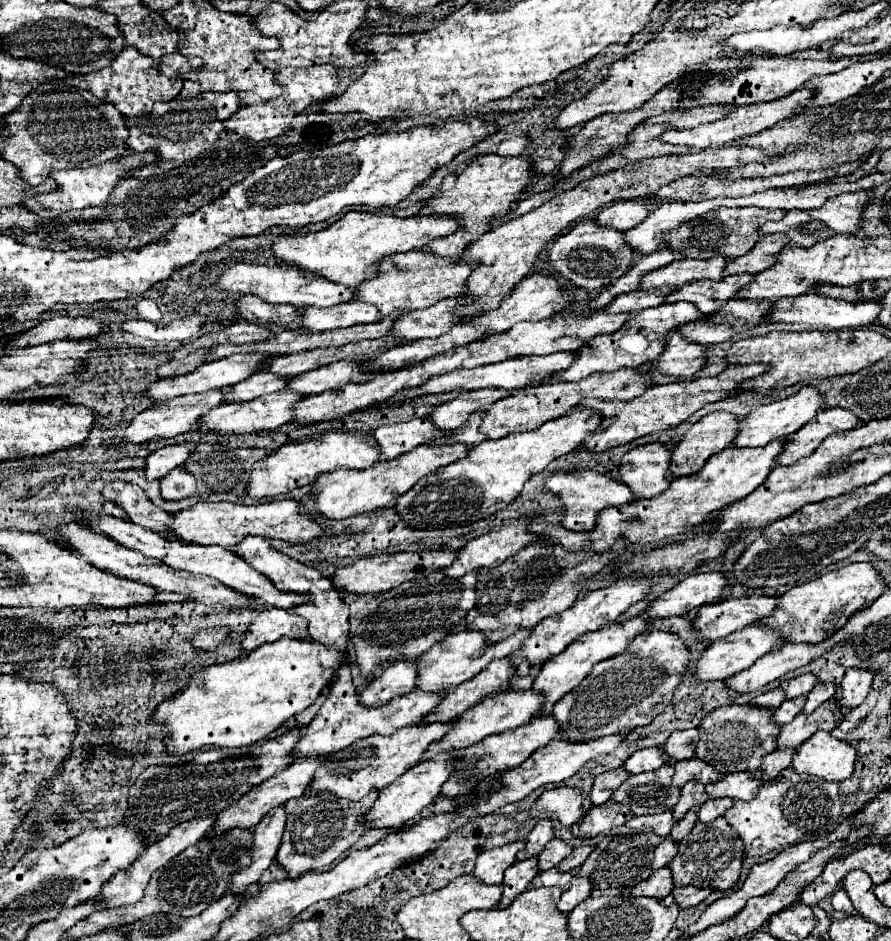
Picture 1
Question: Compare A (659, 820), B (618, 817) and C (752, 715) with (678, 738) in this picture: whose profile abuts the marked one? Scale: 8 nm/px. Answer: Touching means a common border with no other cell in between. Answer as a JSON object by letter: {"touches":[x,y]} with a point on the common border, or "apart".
{"A":"apart","B":"apart","C":{"touches":[695,741]}}

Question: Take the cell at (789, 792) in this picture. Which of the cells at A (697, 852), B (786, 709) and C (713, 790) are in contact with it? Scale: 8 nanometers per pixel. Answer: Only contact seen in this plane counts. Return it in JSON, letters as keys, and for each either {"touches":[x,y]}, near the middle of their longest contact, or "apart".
{"A":{"touches":[737,833]},"B":"apart","C":{"touches":[752,798]}}

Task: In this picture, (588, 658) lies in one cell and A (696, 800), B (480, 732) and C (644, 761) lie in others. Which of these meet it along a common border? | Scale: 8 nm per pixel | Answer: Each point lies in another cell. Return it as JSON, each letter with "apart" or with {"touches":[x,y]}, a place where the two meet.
{"A":"apart","B":{"touches":[544,698]},"C":"apart"}

